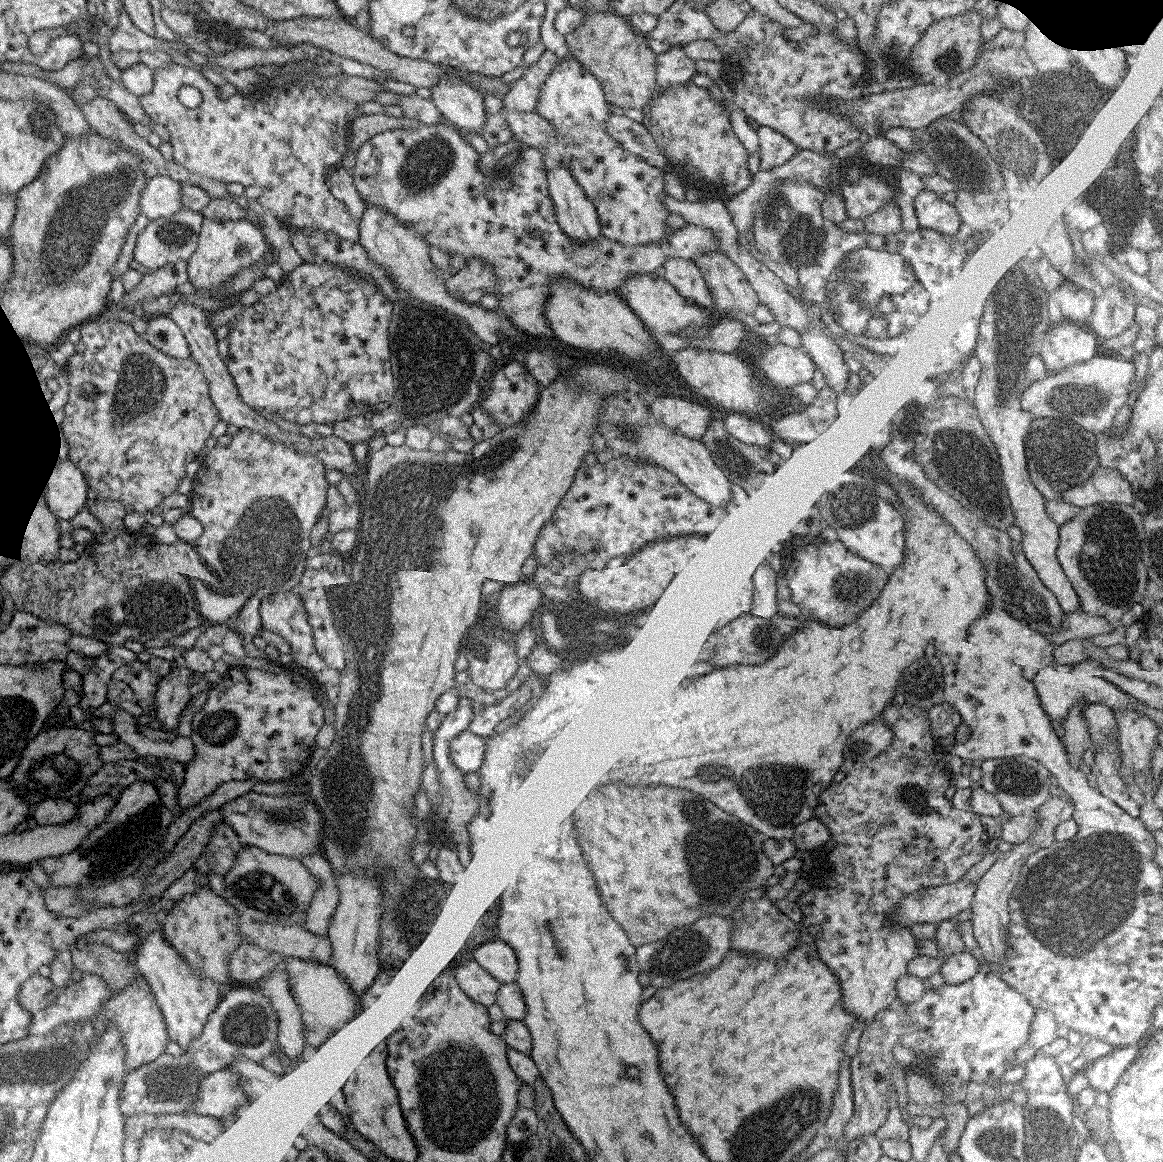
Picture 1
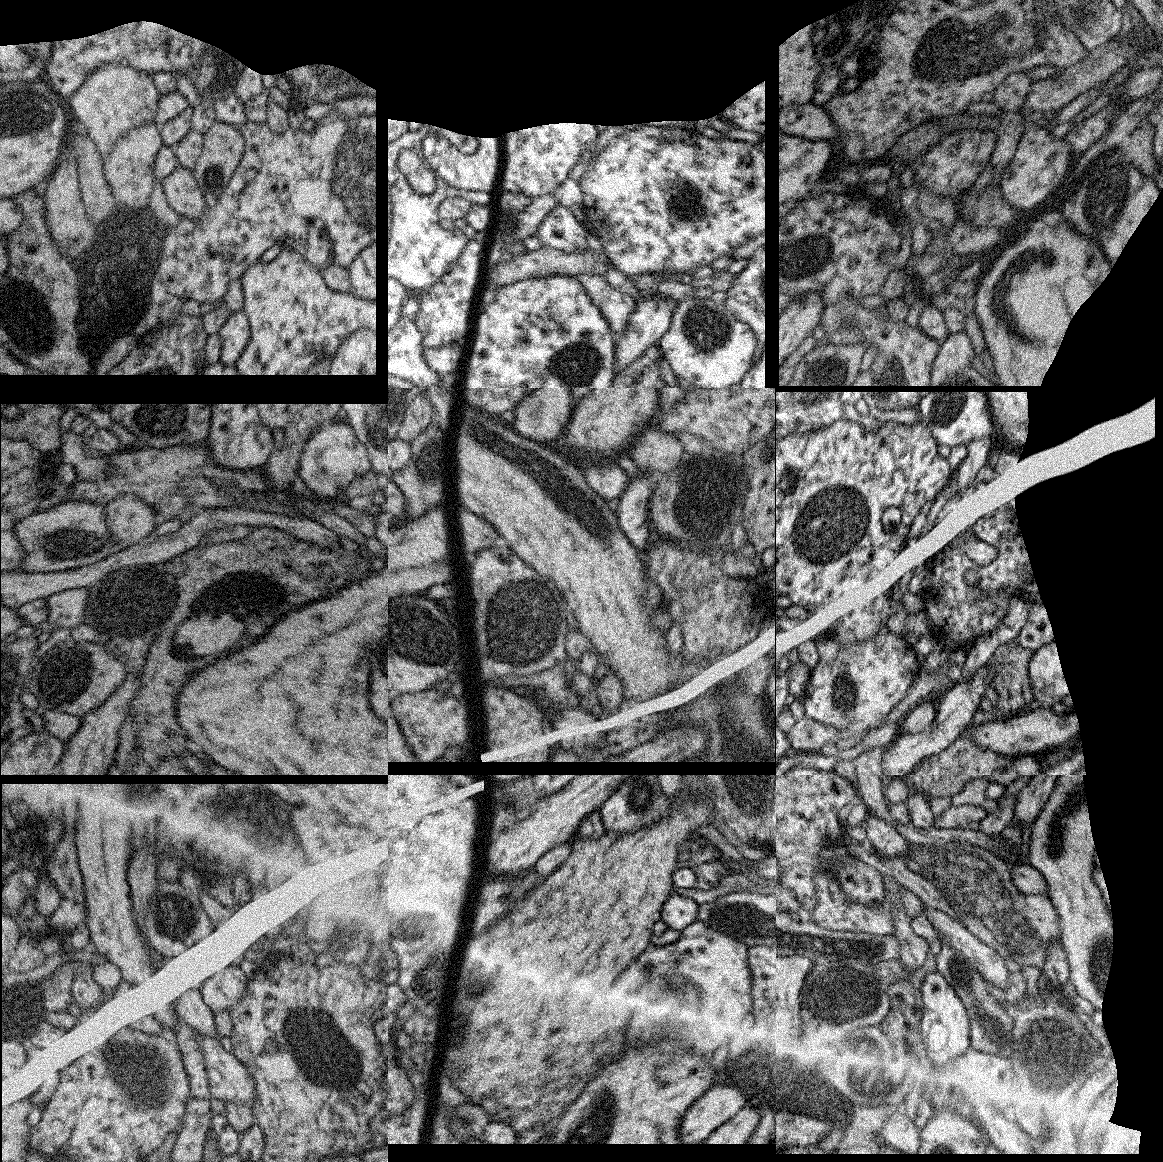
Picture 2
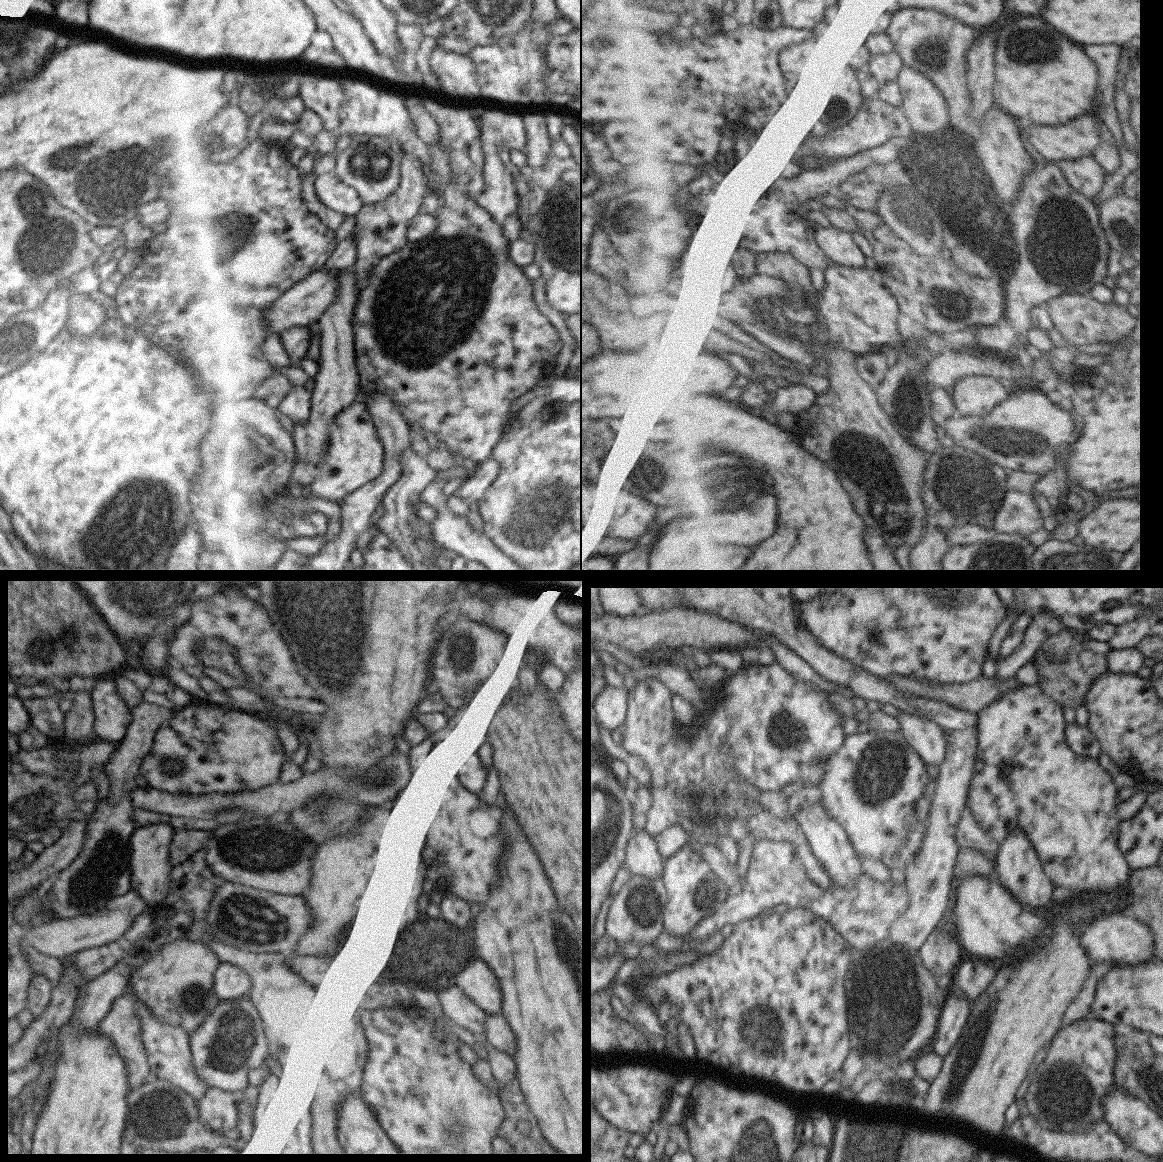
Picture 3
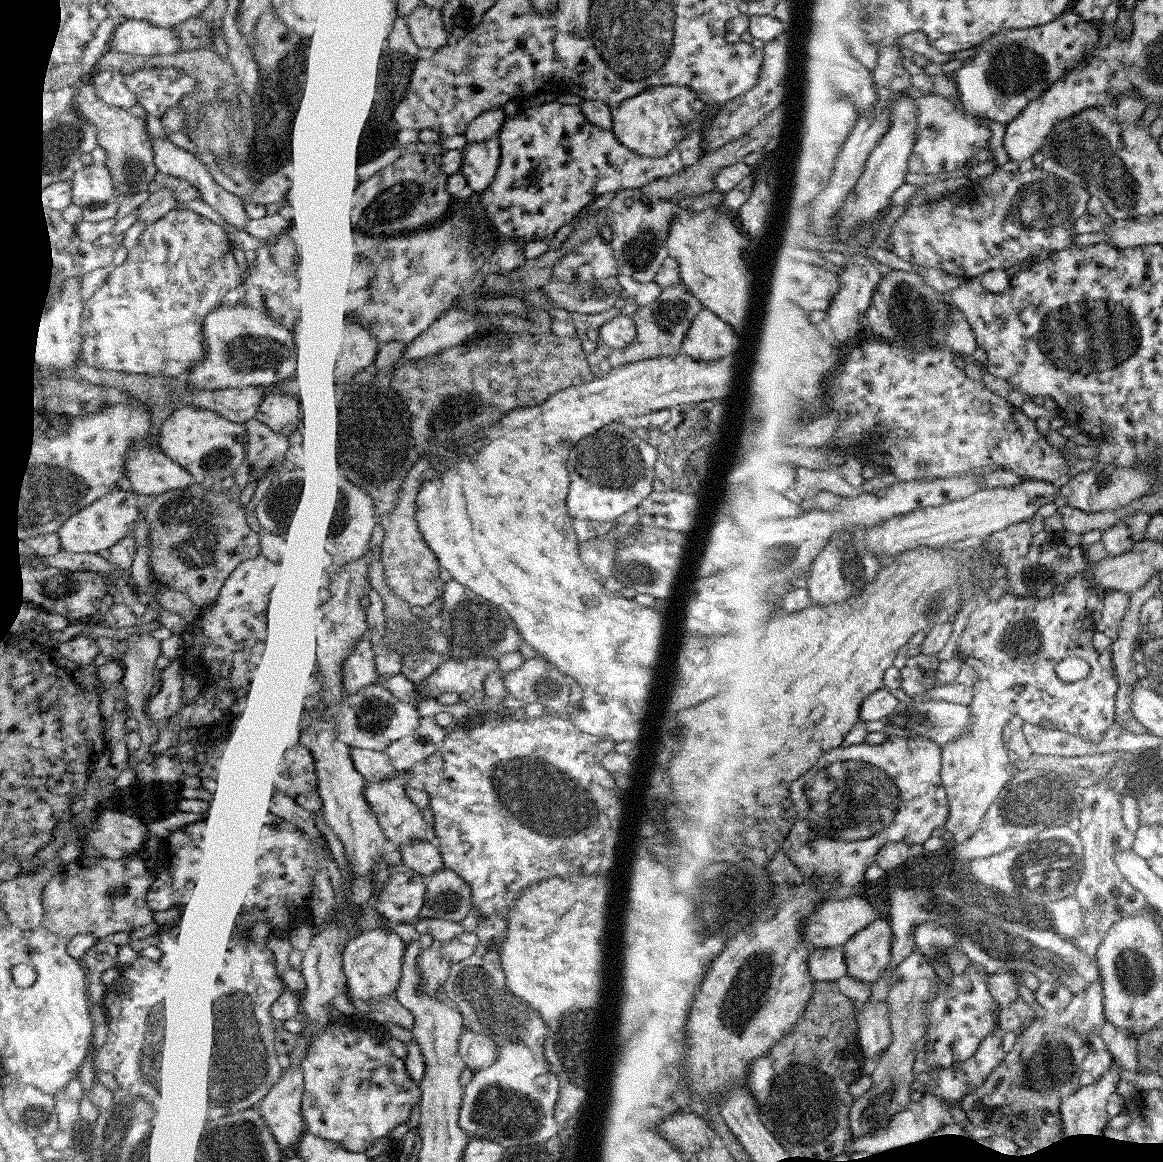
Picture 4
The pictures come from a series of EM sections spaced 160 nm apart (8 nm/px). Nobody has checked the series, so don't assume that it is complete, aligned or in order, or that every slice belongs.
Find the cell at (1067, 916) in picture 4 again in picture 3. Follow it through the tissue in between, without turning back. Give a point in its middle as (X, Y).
(229, 983)

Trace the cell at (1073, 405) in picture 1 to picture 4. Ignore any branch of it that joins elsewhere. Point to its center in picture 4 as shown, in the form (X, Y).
(247, 347)

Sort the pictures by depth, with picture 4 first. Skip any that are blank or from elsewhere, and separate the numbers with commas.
4, 2, 3, 1

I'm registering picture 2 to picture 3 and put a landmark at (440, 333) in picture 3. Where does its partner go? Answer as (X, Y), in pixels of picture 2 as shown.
(130, 1108)

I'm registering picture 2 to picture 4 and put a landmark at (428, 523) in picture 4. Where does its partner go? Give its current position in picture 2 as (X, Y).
(191, 695)

